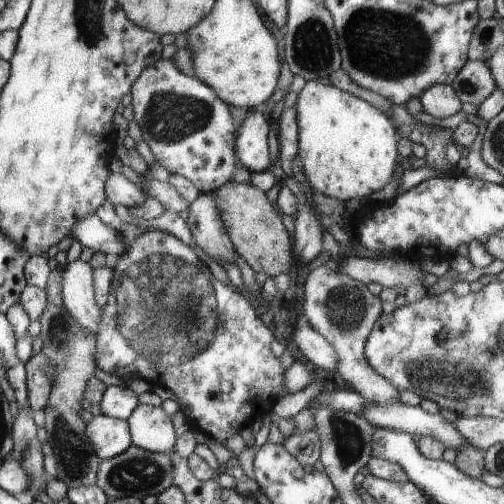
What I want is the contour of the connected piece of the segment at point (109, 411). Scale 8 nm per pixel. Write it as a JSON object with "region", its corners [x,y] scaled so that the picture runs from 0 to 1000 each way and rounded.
{"region":[[[246,764],[212,766],[198,798],[206,823],[246,833],[254,833],[274,806],[278,806],[274,786]]]}

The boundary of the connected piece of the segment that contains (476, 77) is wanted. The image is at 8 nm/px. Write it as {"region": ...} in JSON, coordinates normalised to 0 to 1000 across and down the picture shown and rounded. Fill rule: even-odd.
{"region":[[[929,119],[897,169],[919,204],[940,210],[956,206],[986,177],[968,125],[952,119]]]}

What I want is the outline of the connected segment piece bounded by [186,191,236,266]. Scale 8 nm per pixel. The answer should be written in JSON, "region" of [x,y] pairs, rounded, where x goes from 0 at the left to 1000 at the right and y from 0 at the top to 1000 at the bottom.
{"region":[[[425,379],[397,385],[375,405],[373,452],[389,492],[399,492],[431,524],[468,524],[468,496],[448,464],[448,450],[437,433],[433,409],[425,405]]]}

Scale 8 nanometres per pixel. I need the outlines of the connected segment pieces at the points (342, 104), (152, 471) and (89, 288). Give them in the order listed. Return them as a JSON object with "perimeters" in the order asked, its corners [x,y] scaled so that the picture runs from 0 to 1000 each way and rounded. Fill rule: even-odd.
{"perimeters":[[[[639,157],[607,161],[589,190],[587,214],[593,248],[591,306],[607,357],[621,377],[675,401],[688,401],[706,393],[734,393],[738,381],[756,377],[778,357],[790,317],[790,274],[786,254],[762,222],[734,210],[714,192],[702,194],[698,185],[679,183],[679,177],[643,167]]],[[[260,883],[242,903],[200,911],[190,962],[210,978],[212,988],[266,986],[282,992],[288,984],[313,984],[329,968],[337,968],[343,962],[341,948],[345,948],[345,925],[335,899],[294,897]]],[[[155,514],[125,530],[123,591],[139,627],[190,671],[202,611],[190,603],[185,532],[177,520]]]]}

